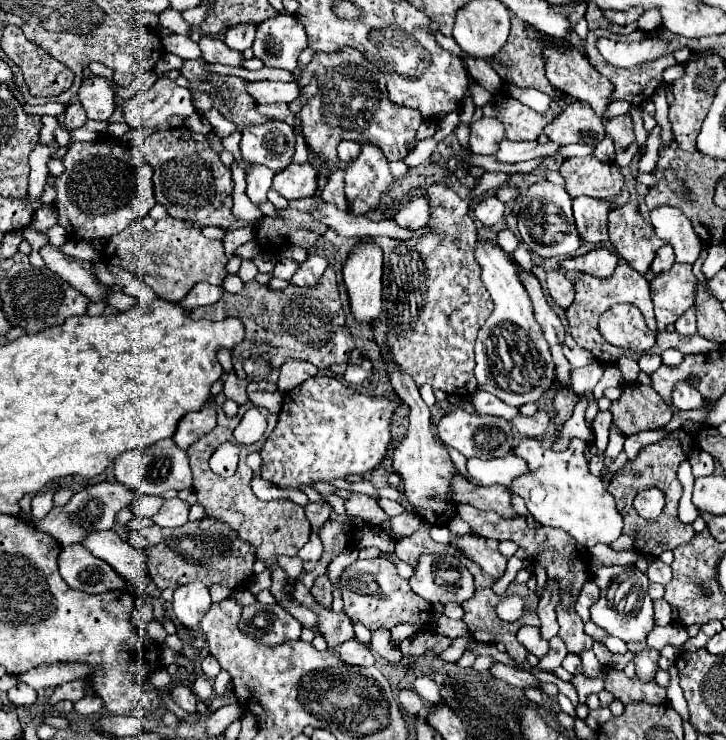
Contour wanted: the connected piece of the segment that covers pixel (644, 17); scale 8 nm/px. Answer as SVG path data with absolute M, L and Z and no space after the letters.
M645 10L645 14L641 14L637 24L639 24L639 30L643 30L643 32L657 30L661 26L661 14L657 10Z

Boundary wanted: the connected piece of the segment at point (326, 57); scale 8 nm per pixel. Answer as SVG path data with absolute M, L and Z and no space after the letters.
M343 48L333 54L317 52L311 64L303 70L297 84L309 84L313 74L317 74L319 92L309 100L307 106L303 106L299 116L307 146L313 156L327 168L327 172L337 168L337 146L341 140L373 144L383 150L387 160L405 160L409 146L415 142L415 134L423 122L423 116L419 110L399 106L389 100L383 74L373 64L369 64L361 52L353 48Z

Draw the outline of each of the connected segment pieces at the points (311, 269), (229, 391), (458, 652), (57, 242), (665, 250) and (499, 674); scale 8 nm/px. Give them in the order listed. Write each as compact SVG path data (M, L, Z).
M313 254L313 256L309 256L301 264L301 268L295 272L295 276L291 278L291 282L297 284L297 286L315 286L321 280L321 276L327 270L327 266L329 264L327 264L327 260L323 256Z
M225 374L223 376L223 394L229 398L229 400L235 400L237 404L247 404L249 402L249 396L247 396L247 390L245 390L245 382L241 382L235 374Z
M464 636L454 639L450 648L442 652L442 659L446 662L456 662L466 651L469 638L470 636Z
M53 226L49 232L47 232L47 236L49 236L49 242L53 244L53 246L63 246L63 244L67 244L67 232L61 228L61 226Z
M665 244L665 246L661 246L661 248L657 250L657 254L655 254L655 262L651 264L651 270L653 270L655 274L661 274L661 272L671 270L673 264L675 264L673 248L671 248L669 244Z
M497 662L493 668L491 668L493 676L499 678L499 680L505 680L507 684L511 686L517 686L517 688L539 688L539 678L535 678L531 672L525 672L525 670L517 670L517 668L511 668L511 666L505 666L501 662Z

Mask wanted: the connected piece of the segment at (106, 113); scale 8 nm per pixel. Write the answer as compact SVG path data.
M93 78L79 88L79 102L83 104L87 118L109 122L115 110L115 94L105 78Z

